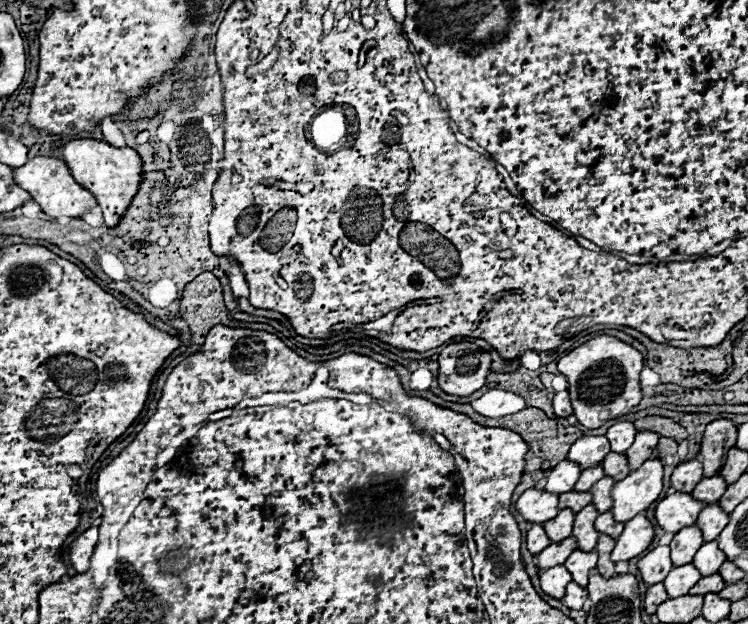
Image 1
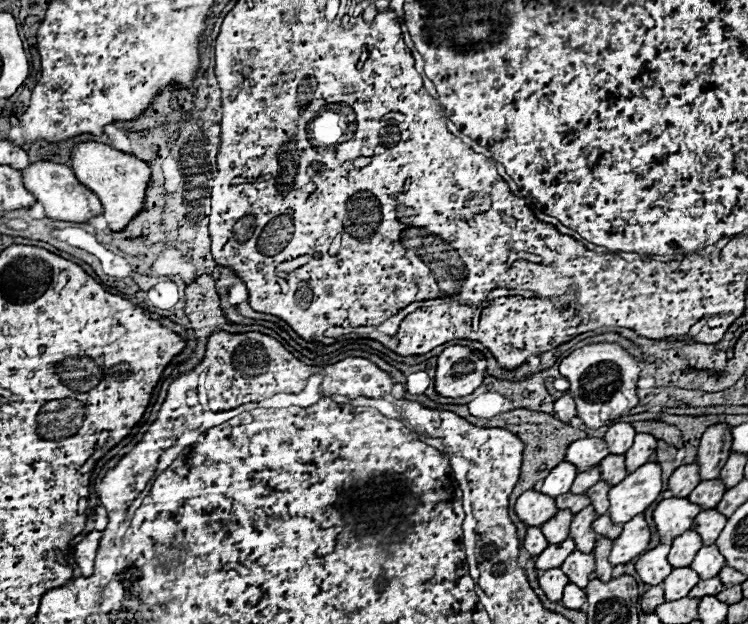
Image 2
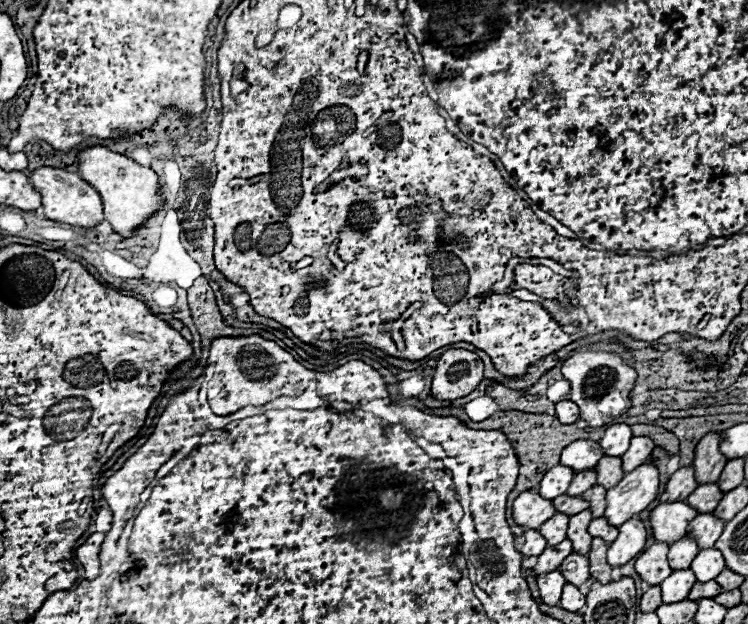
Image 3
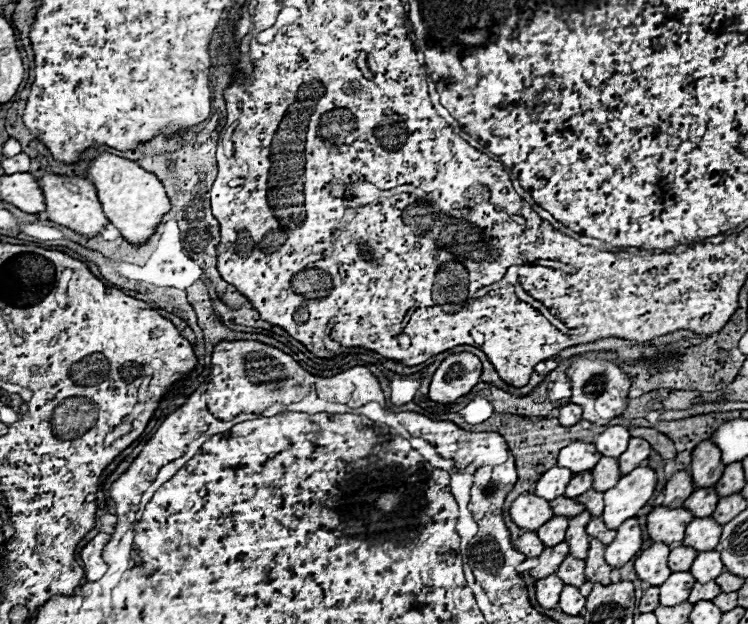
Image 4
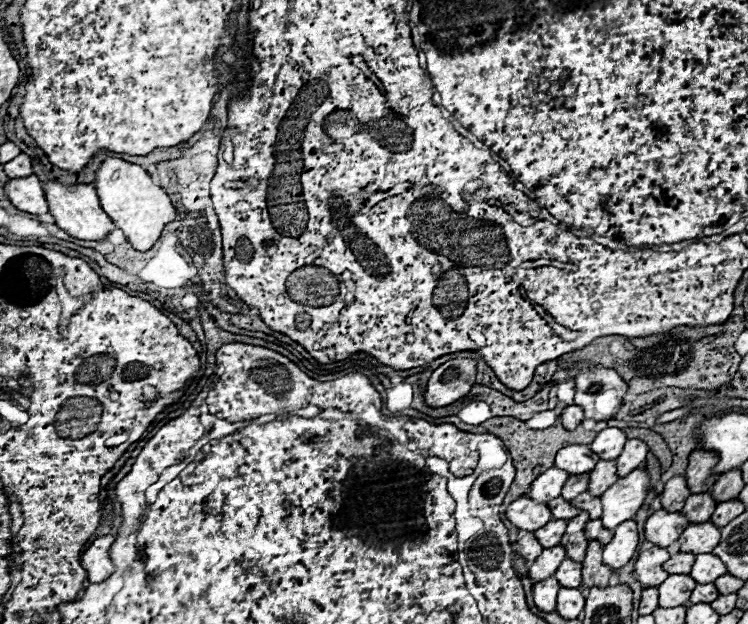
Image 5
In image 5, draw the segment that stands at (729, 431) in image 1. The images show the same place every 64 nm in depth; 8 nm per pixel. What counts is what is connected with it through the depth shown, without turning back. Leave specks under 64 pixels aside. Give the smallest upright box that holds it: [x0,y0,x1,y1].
[686,448,720,494]

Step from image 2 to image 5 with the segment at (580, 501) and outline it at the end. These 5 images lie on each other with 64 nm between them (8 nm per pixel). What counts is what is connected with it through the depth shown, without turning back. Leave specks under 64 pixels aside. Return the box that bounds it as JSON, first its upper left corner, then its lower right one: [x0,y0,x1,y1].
[548,498,582,520]

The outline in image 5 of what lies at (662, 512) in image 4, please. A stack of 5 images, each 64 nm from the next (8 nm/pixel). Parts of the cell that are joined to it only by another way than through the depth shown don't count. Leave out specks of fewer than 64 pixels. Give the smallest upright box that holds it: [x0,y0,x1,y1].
[644,510,690,548]

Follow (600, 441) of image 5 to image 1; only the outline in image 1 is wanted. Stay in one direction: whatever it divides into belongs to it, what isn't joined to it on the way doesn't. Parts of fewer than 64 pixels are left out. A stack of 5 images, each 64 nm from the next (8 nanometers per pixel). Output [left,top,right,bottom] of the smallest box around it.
[606,422,638,452]

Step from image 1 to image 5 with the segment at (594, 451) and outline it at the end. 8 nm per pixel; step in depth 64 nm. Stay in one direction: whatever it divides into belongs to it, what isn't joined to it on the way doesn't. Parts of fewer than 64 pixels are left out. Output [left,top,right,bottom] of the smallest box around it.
[556,444,598,474]

